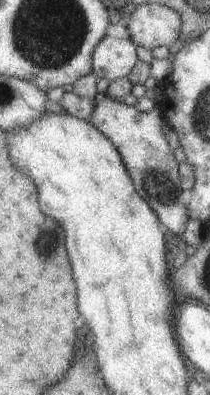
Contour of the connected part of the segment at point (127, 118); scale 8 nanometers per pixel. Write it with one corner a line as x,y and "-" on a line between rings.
101,95
93,103
87,121
115,147
137,194
152,207
158,223
163,225
167,235
170,237
181,233
185,229
188,214
185,206
177,200
181,193
177,175
178,164
161,131
161,126
165,122
160,105
156,104
149,112
141,112
133,105
128,106
122,101

